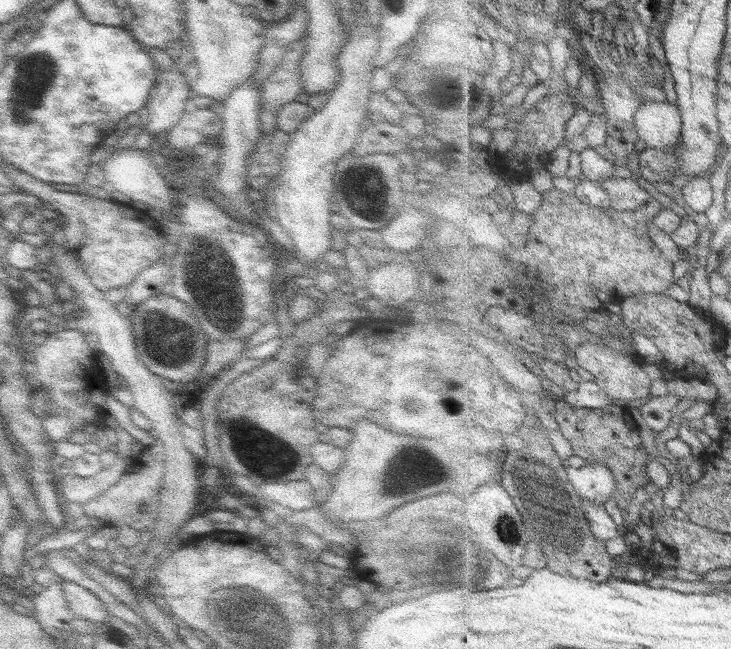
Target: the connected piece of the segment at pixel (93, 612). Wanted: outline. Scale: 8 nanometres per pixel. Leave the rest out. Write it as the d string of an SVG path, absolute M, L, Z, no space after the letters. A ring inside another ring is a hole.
M62 580L62 591L74 618L82 618L92 623L108 624L109 615L104 602L87 588L68 580Z

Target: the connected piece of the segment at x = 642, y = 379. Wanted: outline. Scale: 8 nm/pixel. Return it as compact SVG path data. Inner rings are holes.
M582 342L576 352L578 366L591 372L596 382L612 396L612 399L630 401L648 398L652 394L652 378L644 370L644 365L634 361L632 356L618 352L616 348L607 344L598 344L598 342Z

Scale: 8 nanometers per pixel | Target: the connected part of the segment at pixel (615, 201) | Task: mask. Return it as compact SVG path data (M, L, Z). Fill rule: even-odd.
M634 177L610 178L603 182L604 189L611 196L614 211L634 211L644 207L651 201L652 194L644 190L638 180Z

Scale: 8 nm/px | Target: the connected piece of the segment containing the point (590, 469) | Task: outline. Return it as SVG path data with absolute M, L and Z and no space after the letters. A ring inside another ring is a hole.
M587 463L583 467L572 467L568 470L580 497L596 505L606 506L606 502L610 501L618 490L616 474L606 463Z

